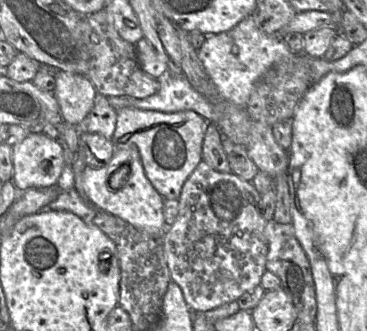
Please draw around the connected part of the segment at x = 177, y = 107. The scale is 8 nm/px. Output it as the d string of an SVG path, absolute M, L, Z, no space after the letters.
M167 74L159 81L159 90L147 98L137 99L130 96L107 97L109 104L115 110L131 107L165 113L194 111L207 122L215 123L215 112L212 104L192 87L184 75Z

